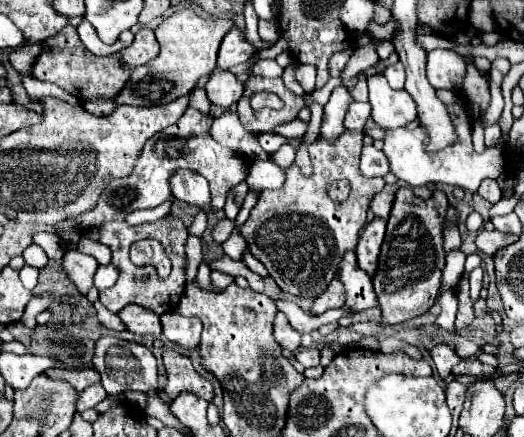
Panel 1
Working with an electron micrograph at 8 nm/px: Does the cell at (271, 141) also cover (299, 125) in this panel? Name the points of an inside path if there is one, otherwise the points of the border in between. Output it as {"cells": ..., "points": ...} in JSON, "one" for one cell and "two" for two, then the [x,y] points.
{"cells":"two","points":[[274,131],[278,132],[279,134],[281,134],[281,136],[284,136],[285,138],[298,138],[303,136]]}

